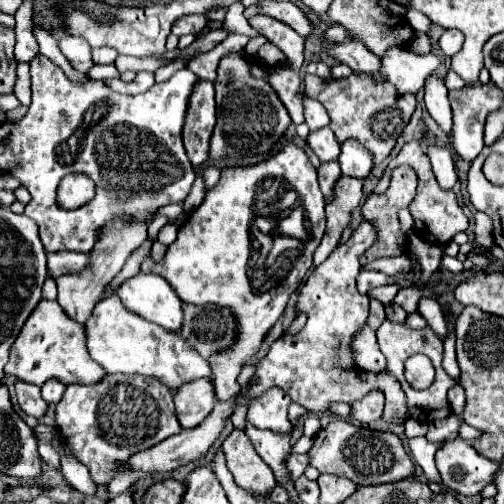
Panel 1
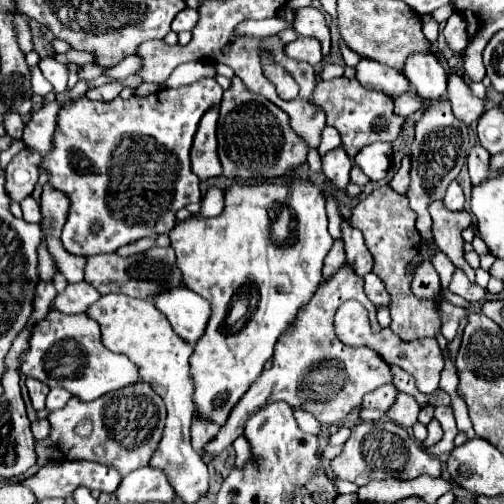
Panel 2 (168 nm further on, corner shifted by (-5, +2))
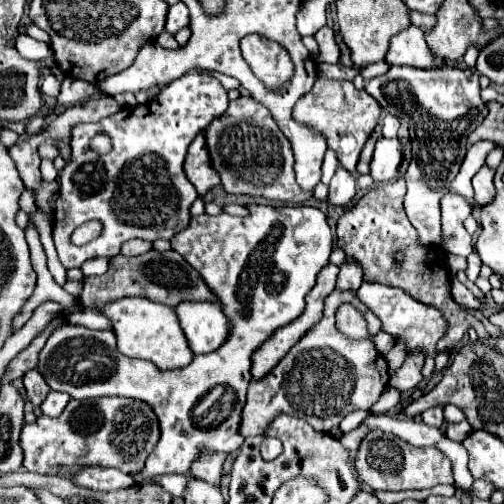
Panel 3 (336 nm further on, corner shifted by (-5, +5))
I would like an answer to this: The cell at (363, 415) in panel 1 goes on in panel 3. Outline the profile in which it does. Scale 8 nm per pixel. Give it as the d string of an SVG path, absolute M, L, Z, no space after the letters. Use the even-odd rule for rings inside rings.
M386 387L384 389L384 395L380 397L380 401L372 407L372 411L376 413L376 415L382 415L382 413L386 413L388 409L392 409L394 405L398 405L398 401L400 401L400 391L396 391L394 387Z

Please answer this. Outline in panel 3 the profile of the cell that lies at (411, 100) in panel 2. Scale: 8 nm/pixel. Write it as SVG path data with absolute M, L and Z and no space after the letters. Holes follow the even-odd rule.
M386 115L382 119L382 135L384 137L396 137L398 131L398 119L394 115Z

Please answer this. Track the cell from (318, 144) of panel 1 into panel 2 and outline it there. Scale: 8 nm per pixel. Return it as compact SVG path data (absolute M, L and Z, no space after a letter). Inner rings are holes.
M342 146L330 150L322 156L322 172L326 178L330 178L330 182L336 188L346 188L346 184L350 182L350 178L348 178L350 168L352 168L352 160L348 158L348 154L344 152Z

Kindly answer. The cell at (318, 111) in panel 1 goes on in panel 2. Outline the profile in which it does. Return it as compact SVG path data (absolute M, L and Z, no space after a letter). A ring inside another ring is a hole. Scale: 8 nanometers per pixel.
M324 126L324 130L322 130L322 140L320 140L320 146L318 146L320 156L326 154L328 150L336 148L336 146L340 146L340 134L336 132L334 126Z

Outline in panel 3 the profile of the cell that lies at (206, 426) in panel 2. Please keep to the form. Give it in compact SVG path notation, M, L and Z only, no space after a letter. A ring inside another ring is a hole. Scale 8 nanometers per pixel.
M206 455L204 459L198 459L192 467L190 467L190 473L192 477L196 479L202 479L206 483L220 483L220 477L222 477L222 465L226 461L226 455Z

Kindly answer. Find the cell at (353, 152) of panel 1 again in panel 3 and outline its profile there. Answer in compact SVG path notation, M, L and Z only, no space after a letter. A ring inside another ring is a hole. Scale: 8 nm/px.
M380 137L374 149L374 157L370 163L370 175L374 181L388 181L398 175L402 163L402 147L398 139L386 139Z

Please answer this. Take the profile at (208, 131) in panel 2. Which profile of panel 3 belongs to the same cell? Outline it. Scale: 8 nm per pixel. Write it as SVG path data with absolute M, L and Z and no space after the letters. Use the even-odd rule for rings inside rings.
M200 133L188 147L186 155L186 167L184 167L188 179L196 187L196 193L204 197L208 191L220 185L220 177L216 171L212 171L212 163L208 163L208 151L204 149L204 135Z

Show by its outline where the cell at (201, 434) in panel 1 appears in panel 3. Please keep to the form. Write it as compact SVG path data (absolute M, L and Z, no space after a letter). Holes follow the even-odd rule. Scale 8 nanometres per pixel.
M332 291L324 303L324 317L320 323L308 331L308 335L304 335L304 339L300 339L292 351L288 351L288 355L270 371L270 375L266 375L262 381L250 383L244 423L240 425L240 433L244 437L264 435L270 421L274 421L278 413L300 417L316 431L328 433L330 429L336 429L348 413L356 409L370 409L376 399L380 399L388 383L388 365L370 339L354 341L338 331L336 311L342 303L356 305L366 319L370 337L380 331L380 321L372 315L372 311L364 311L364 305L356 299L356 293L344 295L342 291Z

